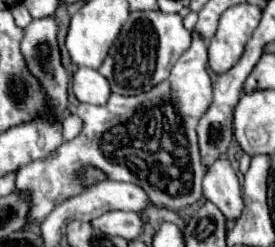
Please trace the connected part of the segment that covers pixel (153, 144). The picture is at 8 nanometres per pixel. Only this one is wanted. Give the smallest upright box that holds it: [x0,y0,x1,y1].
[16,32,212,224]

